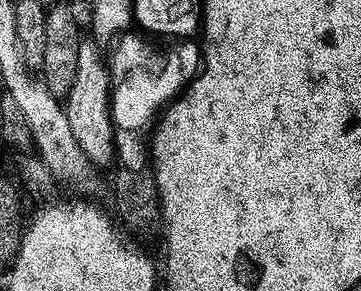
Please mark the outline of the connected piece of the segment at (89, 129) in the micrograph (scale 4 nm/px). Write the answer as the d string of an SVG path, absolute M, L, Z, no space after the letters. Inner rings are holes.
M84 39L77 50L77 74L73 77L73 86L65 98L67 117L69 118L69 130L73 130L73 138L77 140L77 146L85 152L85 158L94 164L96 168L103 170L105 166L115 163L114 124L111 121L111 90L112 81L109 79L109 68L105 63L105 56L99 53L99 48L94 44L94 39Z

